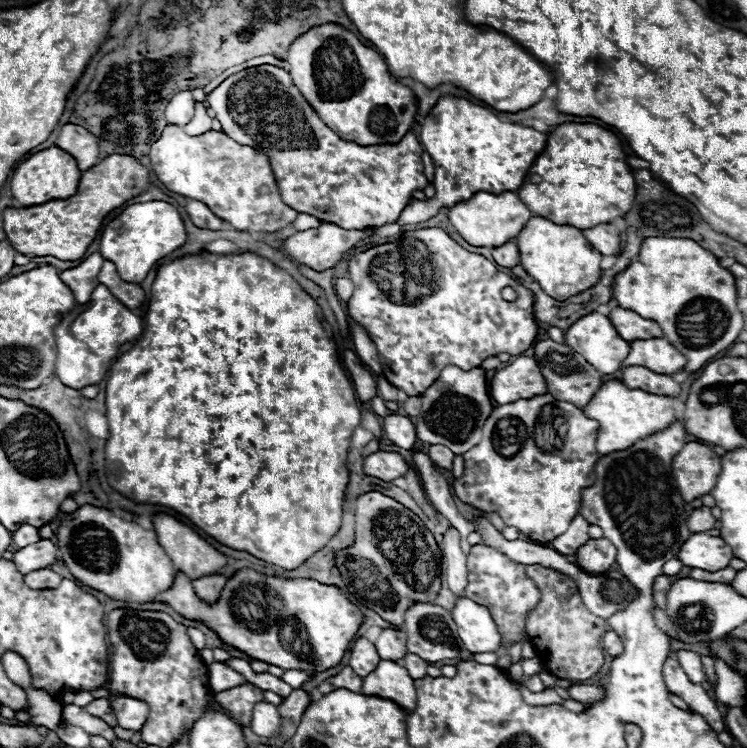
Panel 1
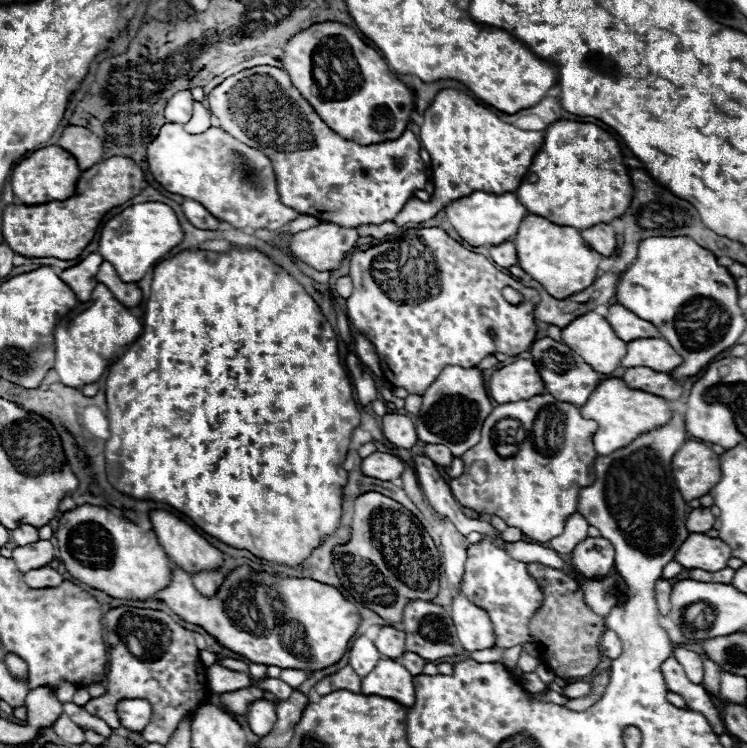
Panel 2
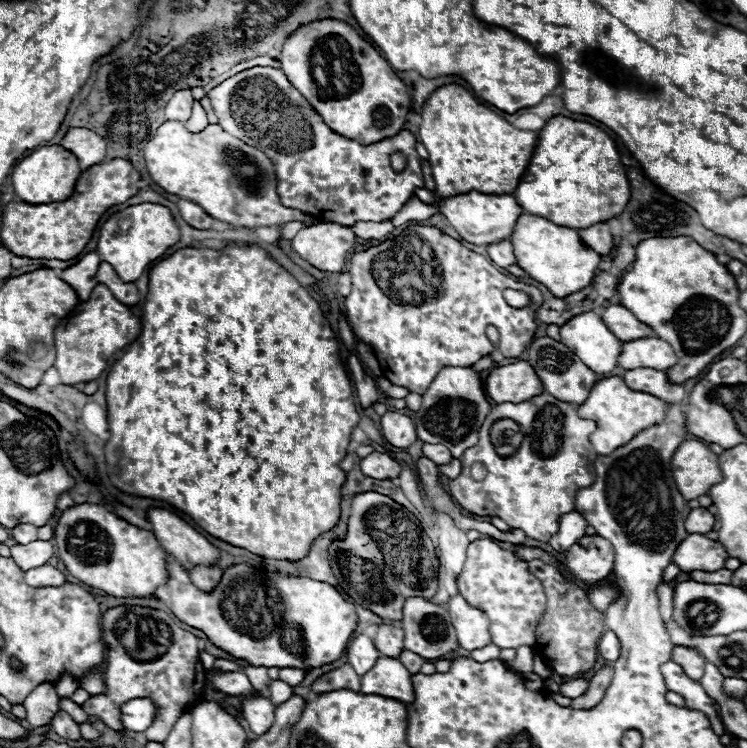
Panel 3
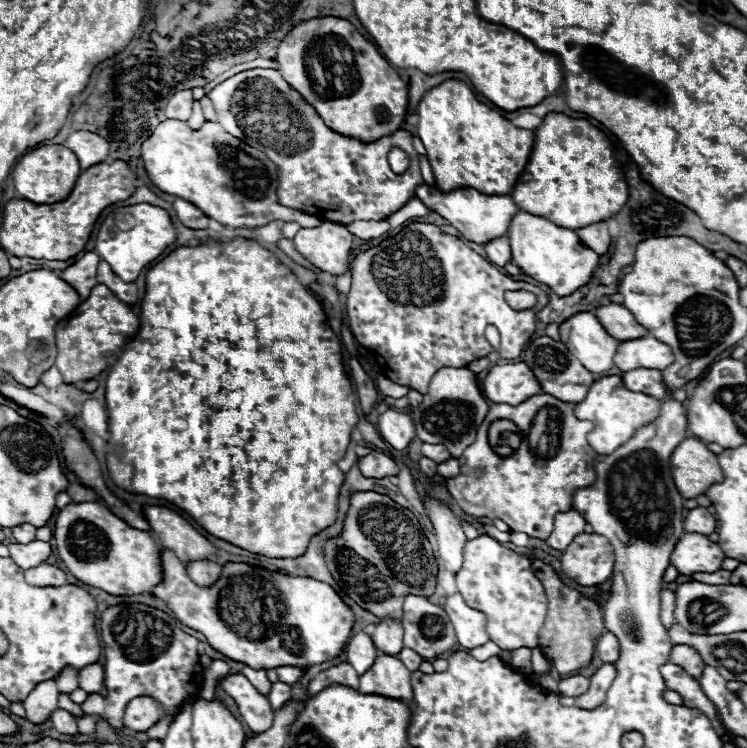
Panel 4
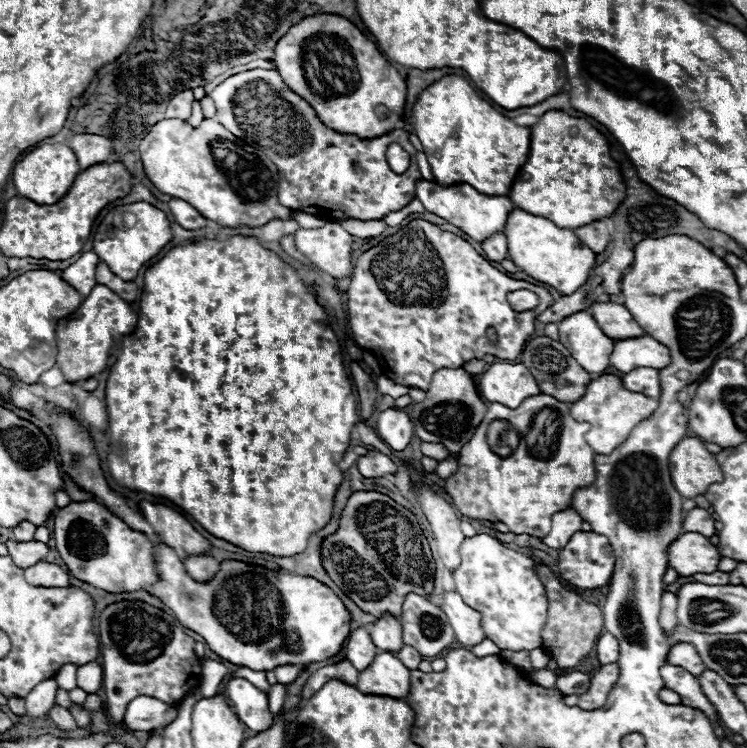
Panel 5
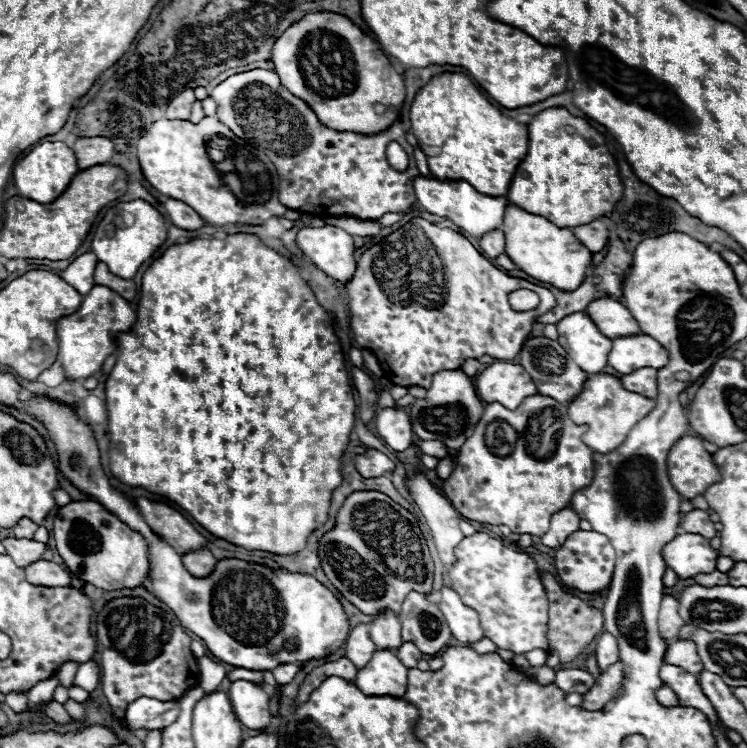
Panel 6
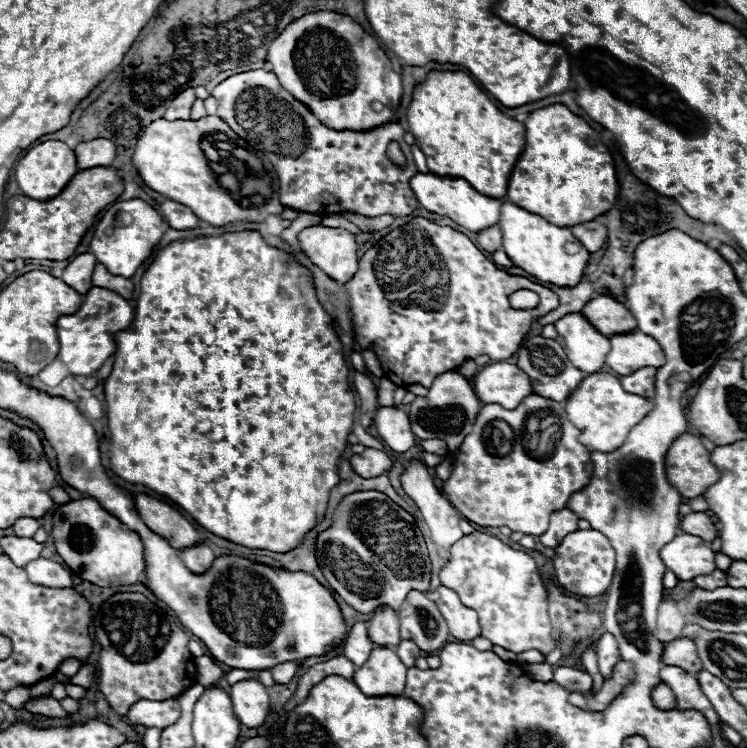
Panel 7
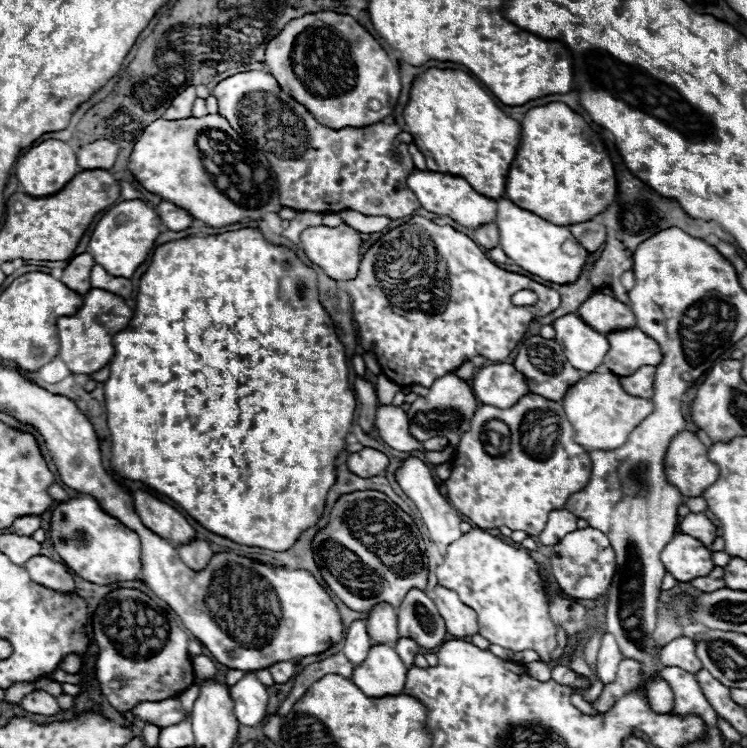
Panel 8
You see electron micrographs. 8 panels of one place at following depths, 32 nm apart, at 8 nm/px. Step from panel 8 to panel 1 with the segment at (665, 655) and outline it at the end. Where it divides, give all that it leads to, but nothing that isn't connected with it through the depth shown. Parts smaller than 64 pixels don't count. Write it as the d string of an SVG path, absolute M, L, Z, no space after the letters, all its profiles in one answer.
M676 650L676 660L680 662L686 676L694 684L704 684L706 682L706 674L704 674L704 668L702 668L702 662L700 662L700 654L690 652L690 650Z

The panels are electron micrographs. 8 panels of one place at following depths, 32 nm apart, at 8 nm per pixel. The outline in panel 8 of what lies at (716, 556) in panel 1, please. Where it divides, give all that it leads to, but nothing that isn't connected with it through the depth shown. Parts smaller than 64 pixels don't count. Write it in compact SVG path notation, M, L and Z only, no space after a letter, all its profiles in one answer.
M676 534L662 550L660 560L678 582L690 582L696 576L706 576L714 562L710 550L688 534Z

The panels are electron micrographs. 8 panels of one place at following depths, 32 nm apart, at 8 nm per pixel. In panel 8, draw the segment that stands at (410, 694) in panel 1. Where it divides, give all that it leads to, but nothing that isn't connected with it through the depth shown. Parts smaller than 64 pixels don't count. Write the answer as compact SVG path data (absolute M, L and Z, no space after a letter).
M372 644L366 660L352 670L352 682L366 696L386 696L400 694L404 690L408 668L398 658L392 646L388 644Z

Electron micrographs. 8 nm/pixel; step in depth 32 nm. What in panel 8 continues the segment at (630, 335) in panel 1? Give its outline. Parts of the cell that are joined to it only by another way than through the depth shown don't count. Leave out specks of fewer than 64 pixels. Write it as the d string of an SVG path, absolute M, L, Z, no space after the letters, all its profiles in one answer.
M592 294L590 298L586 298L580 304L576 314L590 328L596 328L596 332L602 332L602 334L616 330L616 328L636 326L632 310L626 304L622 304L616 298L606 296L606 294Z

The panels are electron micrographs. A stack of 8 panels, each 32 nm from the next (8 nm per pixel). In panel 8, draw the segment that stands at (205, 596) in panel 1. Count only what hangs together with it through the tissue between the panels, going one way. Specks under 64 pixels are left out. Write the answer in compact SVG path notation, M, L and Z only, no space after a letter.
M194 538L188 544L180 544L176 546L180 558L184 560L184 564L188 564L192 570L200 570L208 564L210 556L212 556L212 548L208 546L208 542Z

